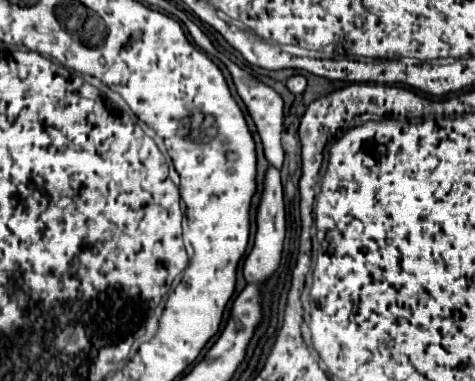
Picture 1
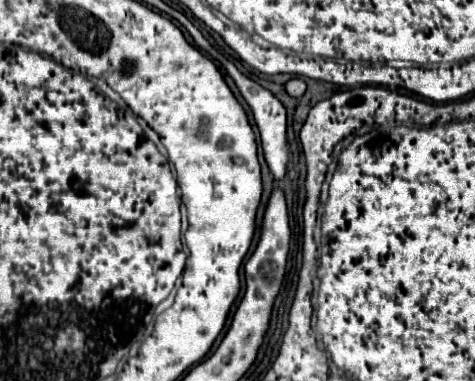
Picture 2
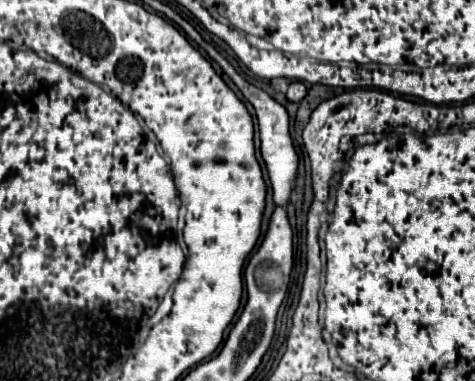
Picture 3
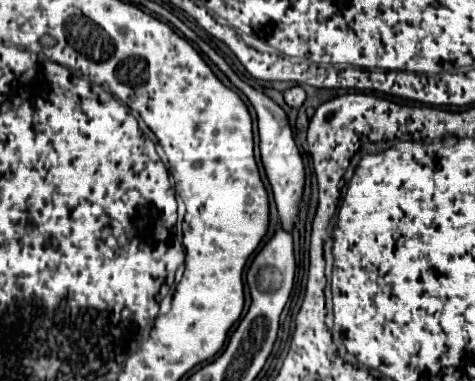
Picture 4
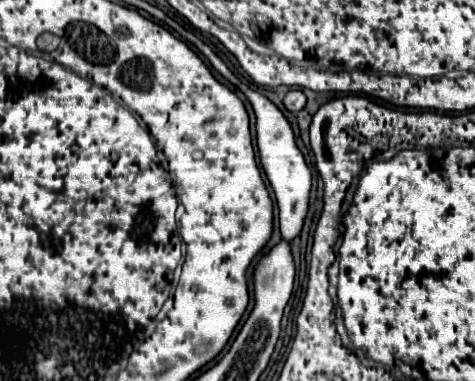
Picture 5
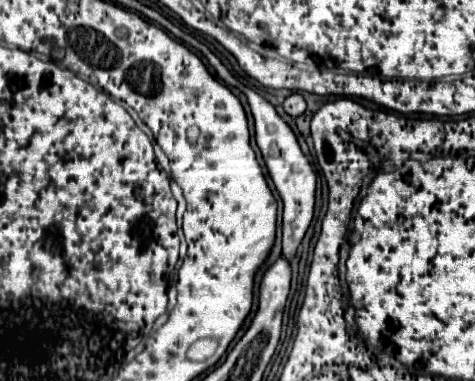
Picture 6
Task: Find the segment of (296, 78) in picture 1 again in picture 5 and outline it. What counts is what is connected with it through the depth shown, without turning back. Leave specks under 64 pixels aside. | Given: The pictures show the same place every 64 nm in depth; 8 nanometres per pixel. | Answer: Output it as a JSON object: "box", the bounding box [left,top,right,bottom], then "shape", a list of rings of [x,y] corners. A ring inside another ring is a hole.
{"box":[284,90,306,112],"shape":[[[290,90],[286,96],[284,96],[284,106],[290,110],[290,112],[298,112],[302,110],[306,104],[306,96],[302,90]]]}

